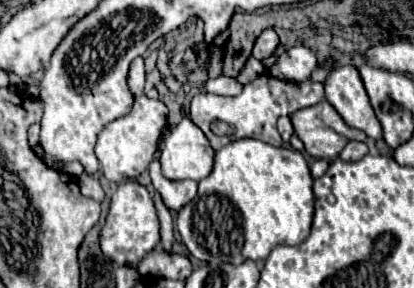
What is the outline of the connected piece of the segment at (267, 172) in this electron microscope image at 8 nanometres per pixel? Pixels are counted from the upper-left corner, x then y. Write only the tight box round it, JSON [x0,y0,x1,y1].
[176,139,314,265]

